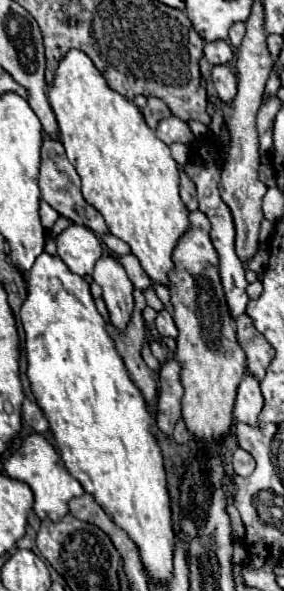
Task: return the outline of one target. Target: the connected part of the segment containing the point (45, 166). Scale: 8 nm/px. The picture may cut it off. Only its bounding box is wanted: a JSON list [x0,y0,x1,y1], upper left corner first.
[39,137,107,235]

